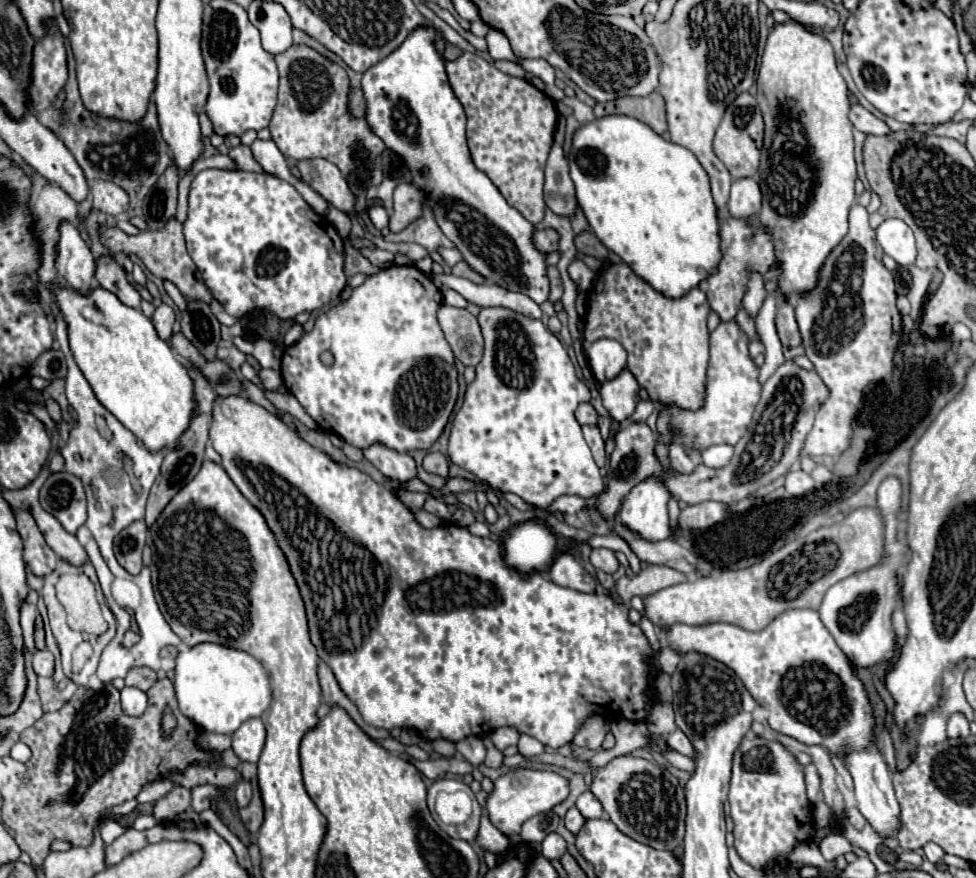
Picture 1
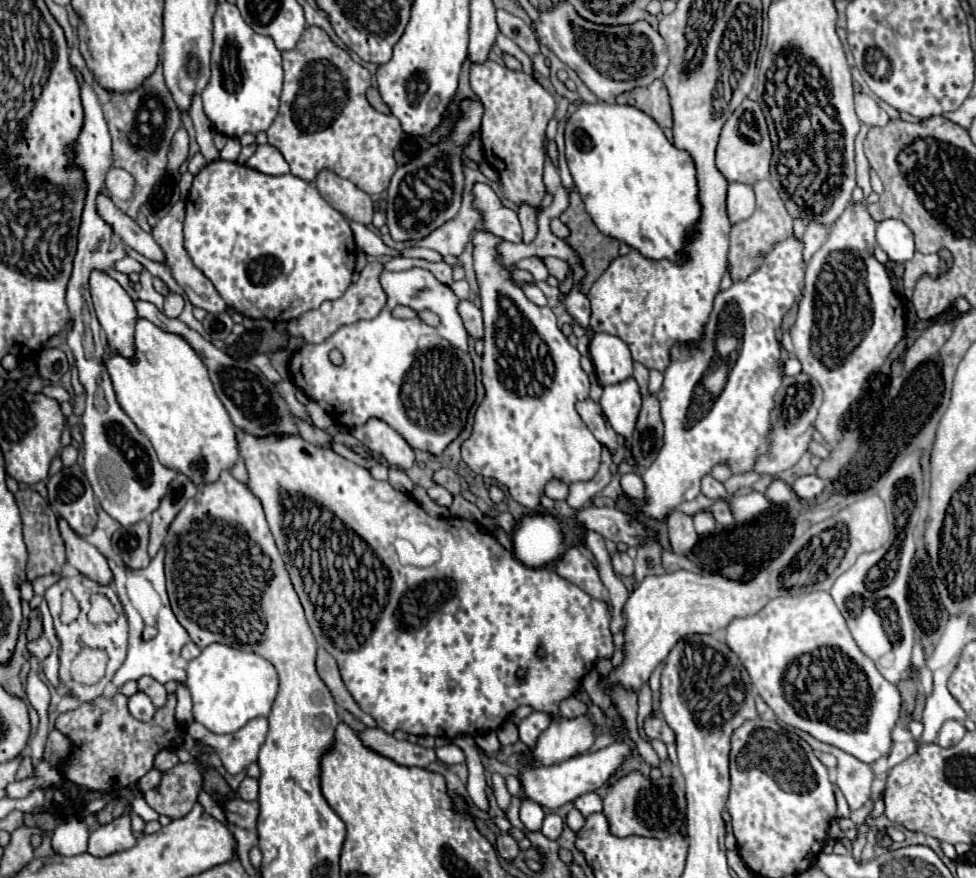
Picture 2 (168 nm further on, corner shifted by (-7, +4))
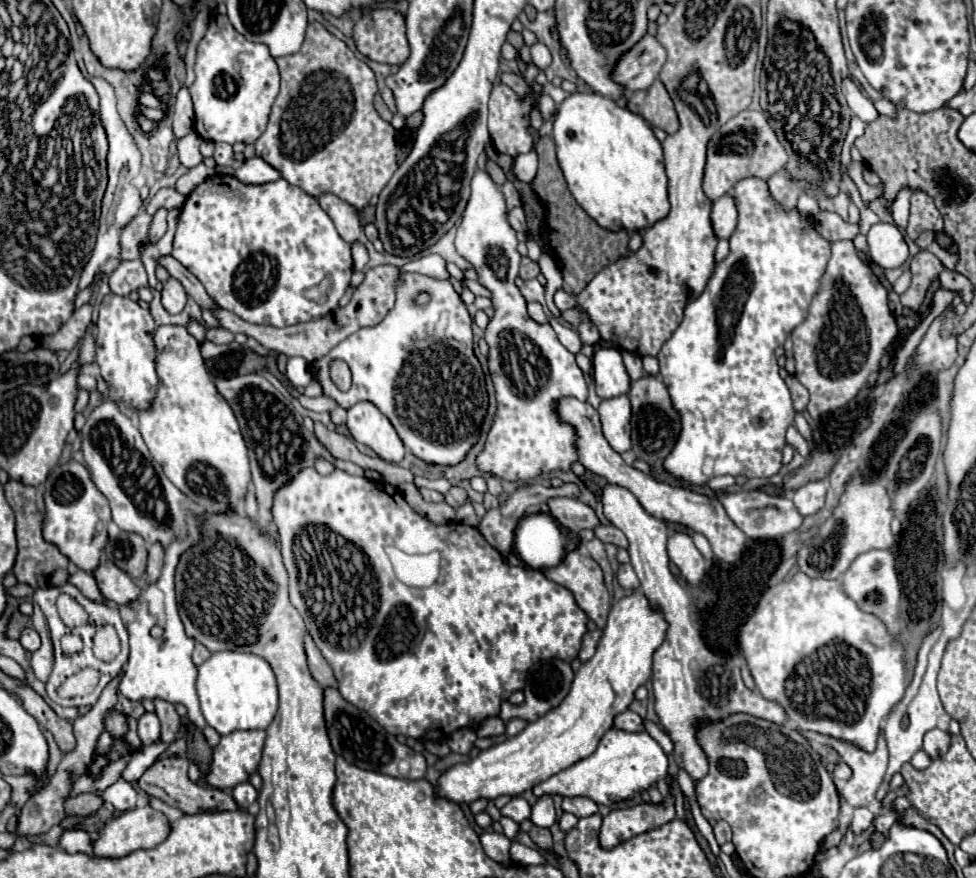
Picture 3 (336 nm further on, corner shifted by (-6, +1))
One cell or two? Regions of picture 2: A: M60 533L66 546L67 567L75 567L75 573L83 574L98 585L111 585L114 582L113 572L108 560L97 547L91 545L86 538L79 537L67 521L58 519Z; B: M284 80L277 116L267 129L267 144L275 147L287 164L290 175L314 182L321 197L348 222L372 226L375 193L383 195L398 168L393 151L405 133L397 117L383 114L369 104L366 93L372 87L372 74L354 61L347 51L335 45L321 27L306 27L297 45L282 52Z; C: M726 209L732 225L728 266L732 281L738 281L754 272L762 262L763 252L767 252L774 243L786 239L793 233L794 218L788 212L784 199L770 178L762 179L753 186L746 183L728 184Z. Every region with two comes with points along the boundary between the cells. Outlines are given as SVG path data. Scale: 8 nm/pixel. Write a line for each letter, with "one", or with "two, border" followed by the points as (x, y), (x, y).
A: one
B: two, border (314, 181), (313, 179), (322, 170), (328, 169), (343, 178), (347, 178), (372, 196)
C: two, border (753, 186), (755, 198), (753, 212), (746, 219), (740, 220), (732, 226)

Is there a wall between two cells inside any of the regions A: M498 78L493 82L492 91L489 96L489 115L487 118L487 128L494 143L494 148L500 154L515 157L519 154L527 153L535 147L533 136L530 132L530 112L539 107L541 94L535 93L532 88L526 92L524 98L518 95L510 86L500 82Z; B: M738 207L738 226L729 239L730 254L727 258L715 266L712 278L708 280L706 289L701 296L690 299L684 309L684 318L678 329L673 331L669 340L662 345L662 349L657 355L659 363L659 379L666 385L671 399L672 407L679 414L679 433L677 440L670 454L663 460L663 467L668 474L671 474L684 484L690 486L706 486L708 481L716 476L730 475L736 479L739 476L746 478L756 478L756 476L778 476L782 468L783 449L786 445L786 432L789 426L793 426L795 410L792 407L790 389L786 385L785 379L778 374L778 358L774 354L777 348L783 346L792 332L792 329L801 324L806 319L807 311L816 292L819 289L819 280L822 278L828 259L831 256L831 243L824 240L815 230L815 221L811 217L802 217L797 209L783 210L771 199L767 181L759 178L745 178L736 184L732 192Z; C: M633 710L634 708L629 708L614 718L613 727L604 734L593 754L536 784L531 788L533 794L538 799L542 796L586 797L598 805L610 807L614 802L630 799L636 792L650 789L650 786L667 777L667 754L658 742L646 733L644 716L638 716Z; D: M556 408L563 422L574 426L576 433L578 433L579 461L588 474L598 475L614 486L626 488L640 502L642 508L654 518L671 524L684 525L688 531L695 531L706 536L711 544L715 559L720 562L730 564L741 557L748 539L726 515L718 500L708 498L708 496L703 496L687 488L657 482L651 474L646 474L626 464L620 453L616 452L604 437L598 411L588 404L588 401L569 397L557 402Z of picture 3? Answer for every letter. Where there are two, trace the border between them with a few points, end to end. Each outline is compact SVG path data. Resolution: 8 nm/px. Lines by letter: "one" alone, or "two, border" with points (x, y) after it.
A: one
B: one
C: two, border (612, 727), (625, 731), (644, 731)
D: one

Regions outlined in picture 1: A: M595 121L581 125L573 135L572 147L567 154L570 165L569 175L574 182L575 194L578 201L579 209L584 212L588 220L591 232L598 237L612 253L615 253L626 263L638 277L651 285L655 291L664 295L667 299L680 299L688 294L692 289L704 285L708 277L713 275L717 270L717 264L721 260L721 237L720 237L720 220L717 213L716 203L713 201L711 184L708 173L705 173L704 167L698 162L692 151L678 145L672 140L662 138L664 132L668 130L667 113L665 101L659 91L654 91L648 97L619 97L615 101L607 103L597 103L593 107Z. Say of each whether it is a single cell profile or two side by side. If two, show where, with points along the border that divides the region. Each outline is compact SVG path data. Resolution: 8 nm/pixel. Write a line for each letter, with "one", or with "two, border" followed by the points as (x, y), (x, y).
A: two, border (595, 118), (607, 114), (633, 116), (647, 124), (661, 136)

